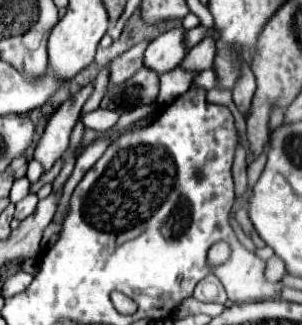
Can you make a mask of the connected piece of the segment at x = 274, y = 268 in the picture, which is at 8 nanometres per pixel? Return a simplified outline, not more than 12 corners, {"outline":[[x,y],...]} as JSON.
{"outline":[[278,257],[266,261],[266,279],[276,283],[286,269]]}

